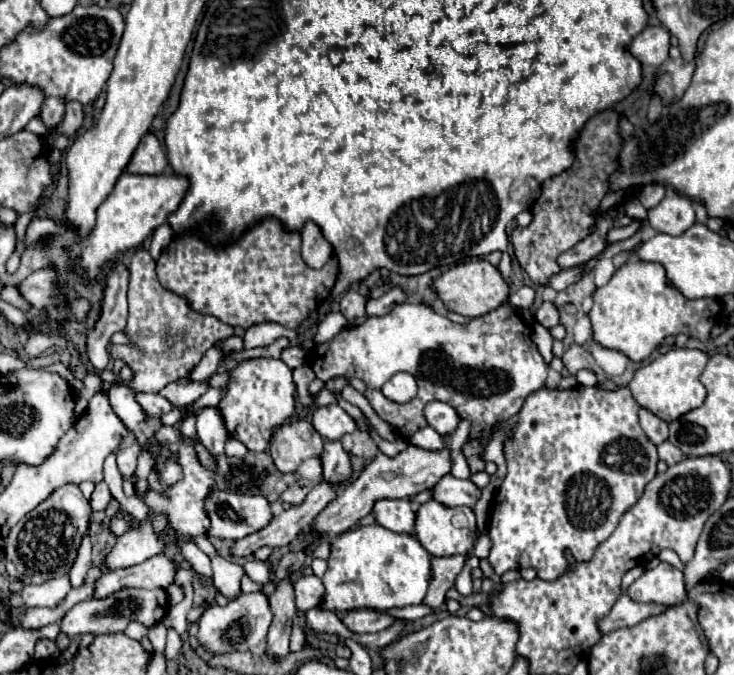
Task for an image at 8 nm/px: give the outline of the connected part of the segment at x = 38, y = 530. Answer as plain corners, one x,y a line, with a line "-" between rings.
64,485
52,493
44,503
40,503
32,513
18,521
8,535
6,545
6,571
22,583
40,585
48,579
66,575
78,555
82,537
88,533
92,509
84,499
78,485

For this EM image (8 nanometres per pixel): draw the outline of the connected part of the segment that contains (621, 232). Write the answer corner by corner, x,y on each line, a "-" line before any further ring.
633,219
632,223
626,227
614,227
607,234
606,242
614,244
632,237
632,235
638,231
640,225
641,224
637,224
636,219

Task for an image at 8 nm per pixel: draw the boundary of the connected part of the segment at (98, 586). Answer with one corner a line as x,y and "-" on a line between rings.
156,555
150,557
148,561
128,567
128,569
120,569
116,573
102,573
104,577
100,577
94,583
94,593
92,597
96,599
106,599
112,593
126,589
126,587
140,587
140,589
166,589
172,581
174,581
174,573
178,569
178,563
168,559
166,555

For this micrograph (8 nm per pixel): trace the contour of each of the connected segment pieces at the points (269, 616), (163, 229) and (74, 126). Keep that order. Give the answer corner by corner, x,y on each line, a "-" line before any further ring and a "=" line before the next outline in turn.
248,593
248,595
236,597
226,607
212,605
210,609
206,609
198,625
200,629
198,637
212,653
226,653
226,651
236,651
236,649
248,651
266,639
272,619
274,619
274,613
270,609
268,597
264,593
=
164,223
164,225
160,225
160,227
154,231
154,235
152,235
152,245
150,245
150,249
148,249
154,261
158,259
158,255
162,253
162,249
164,249
170,241
172,241
172,229
170,229
168,223
=
70,101
66,115
64,115
64,121
56,129
52,129
52,133
60,133
64,137
74,137
78,133
78,129
82,127
82,121
84,121
82,105
78,101

